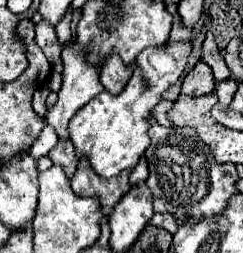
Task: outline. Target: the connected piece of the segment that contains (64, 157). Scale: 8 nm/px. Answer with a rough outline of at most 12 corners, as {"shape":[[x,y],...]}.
{"shape":[[71,141],[49,151],[49,159],[61,165],[69,179],[77,163]]}

